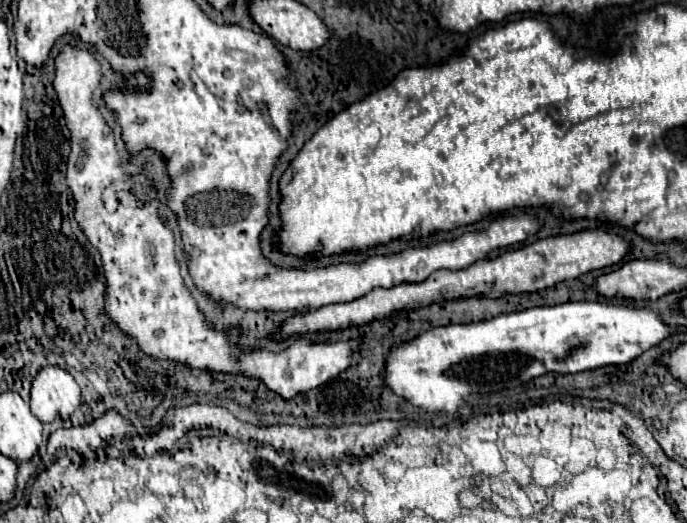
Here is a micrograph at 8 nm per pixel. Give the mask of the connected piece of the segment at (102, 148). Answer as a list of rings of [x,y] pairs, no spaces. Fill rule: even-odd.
[[[65,46],[55,66],[55,90],[67,118],[67,128],[71,130],[67,182],[75,196],[75,220],[89,242],[101,252],[107,276],[105,310],[109,318],[117,322],[123,332],[133,336],[145,354],[169,358],[193,368],[255,376],[283,398],[293,398],[299,392],[317,388],[343,368],[361,360],[359,342],[311,344],[299,338],[287,350],[273,354],[267,350],[249,352],[237,346],[239,328],[231,328],[229,332],[213,330],[197,310],[179,274],[173,234],[157,214],[157,200],[155,192],[149,188],[149,180],[143,174],[127,176],[121,172],[113,132],[91,104],[93,88],[101,80],[99,62],[85,48]]]

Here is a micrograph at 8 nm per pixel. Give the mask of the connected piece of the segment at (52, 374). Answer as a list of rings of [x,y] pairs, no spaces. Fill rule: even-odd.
[[[57,366],[43,368],[31,388],[31,412],[43,422],[67,420],[81,404],[81,390],[73,376]]]

